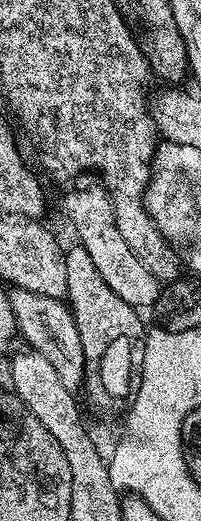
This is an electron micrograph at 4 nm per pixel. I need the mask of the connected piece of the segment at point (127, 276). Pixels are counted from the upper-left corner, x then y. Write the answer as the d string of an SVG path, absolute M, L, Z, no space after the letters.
M95 183L95 185L88 186L87 189L78 189L75 193L68 194L63 199L62 205L66 208L66 217L70 220L75 235L78 236L75 237L77 244L82 245L84 251L88 251L88 255L92 258L92 264L96 266L96 271L100 271L104 283L108 283L108 287L112 287L112 291L116 291L116 295L120 295L120 299L124 299L124 303L128 303L134 309L139 311L153 310L154 304L158 302L158 296L162 294L163 282L158 281L156 275L152 275L152 271L148 271L148 267L144 267L144 263L140 263L136 251L132 251L132 247L128 247L128 243L124 243L124 235L120 235L120 227L116 223L112 199L106 188Z

